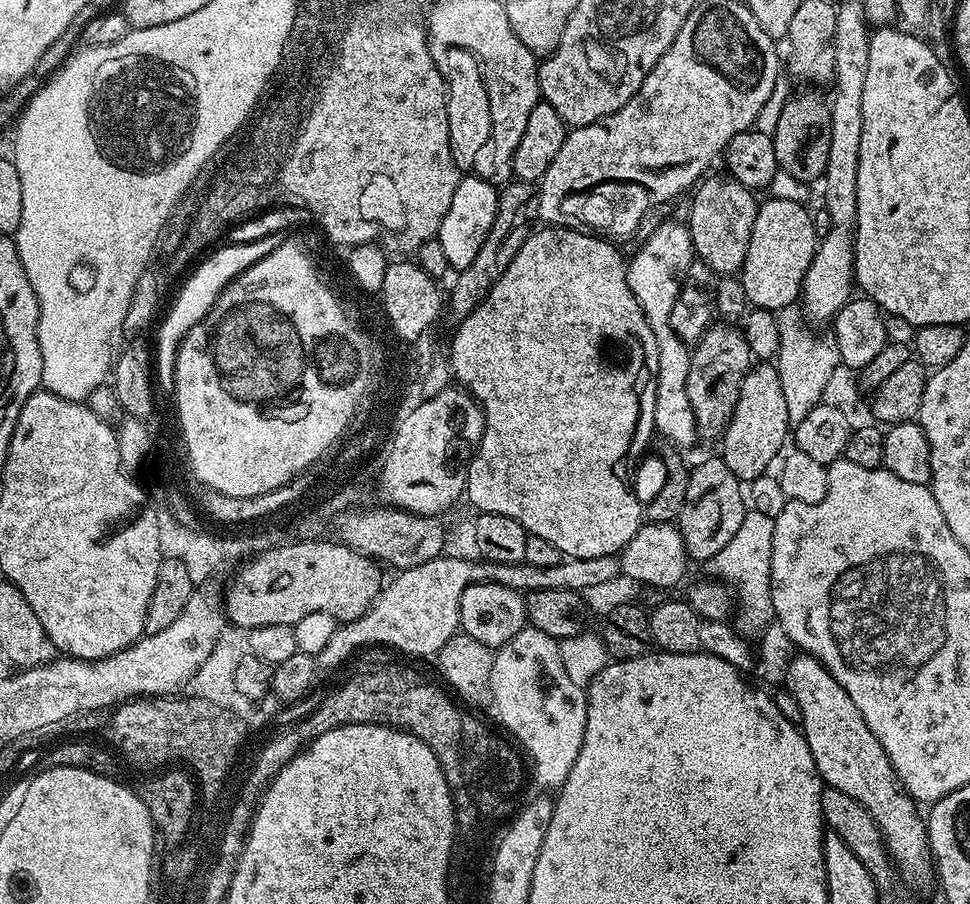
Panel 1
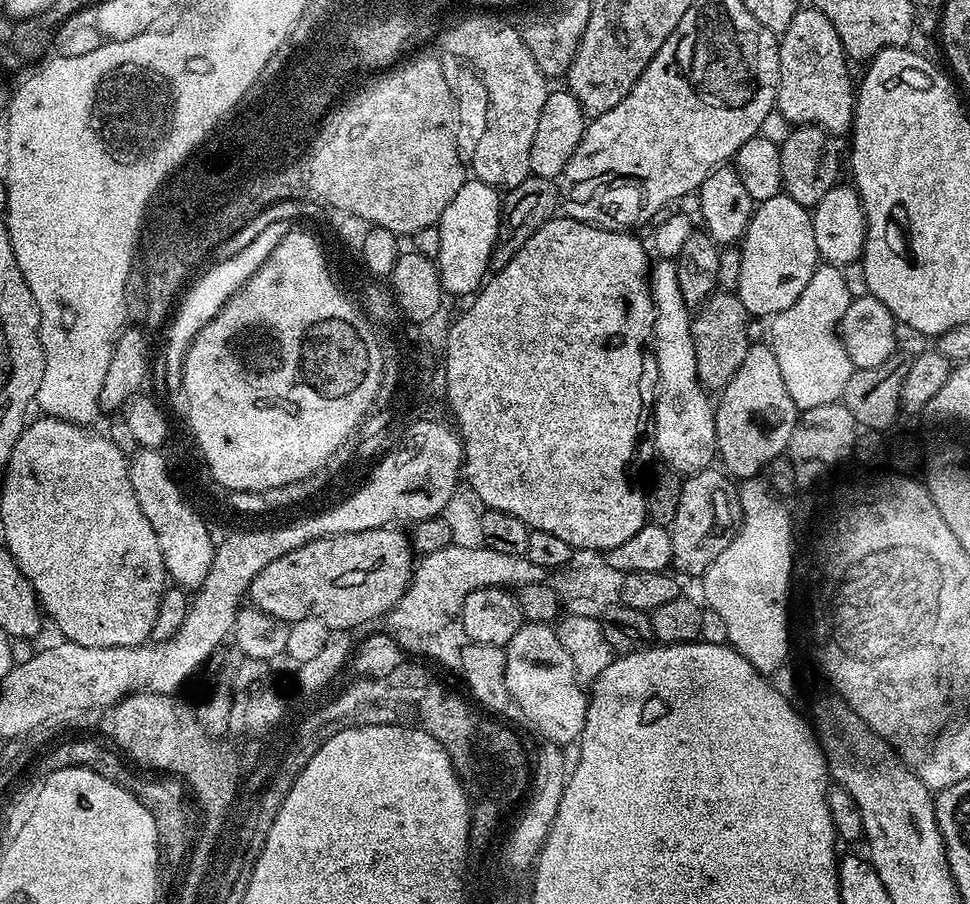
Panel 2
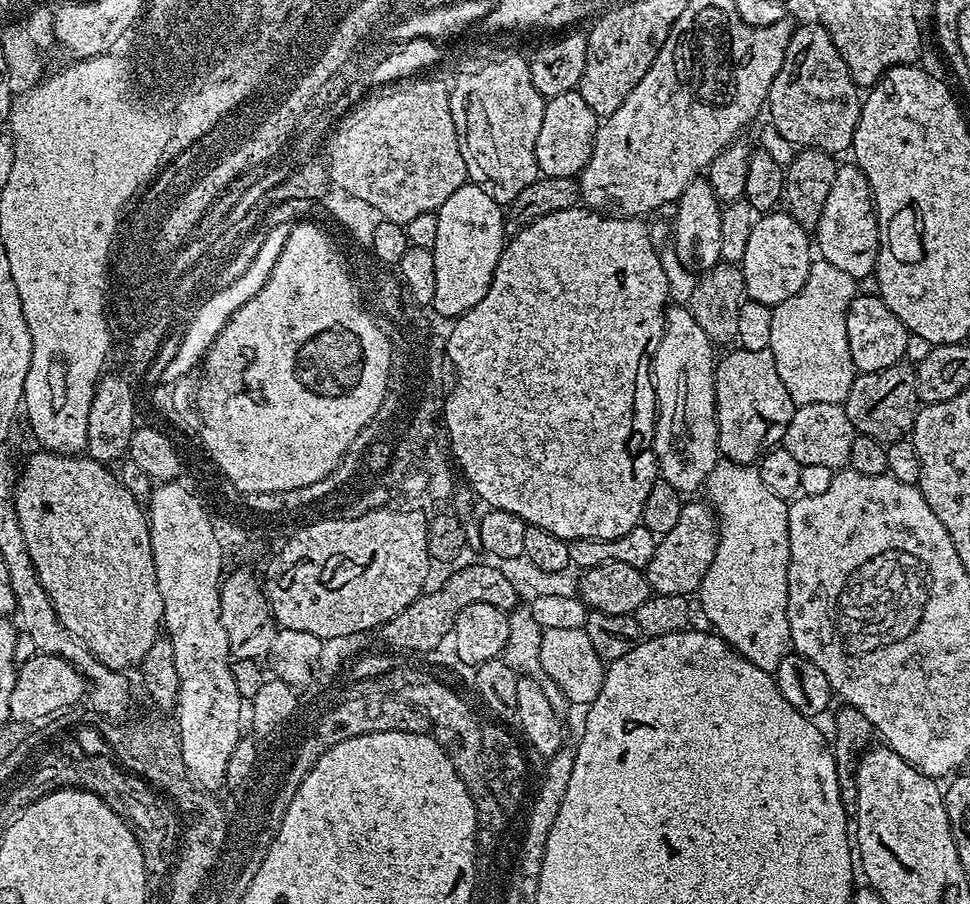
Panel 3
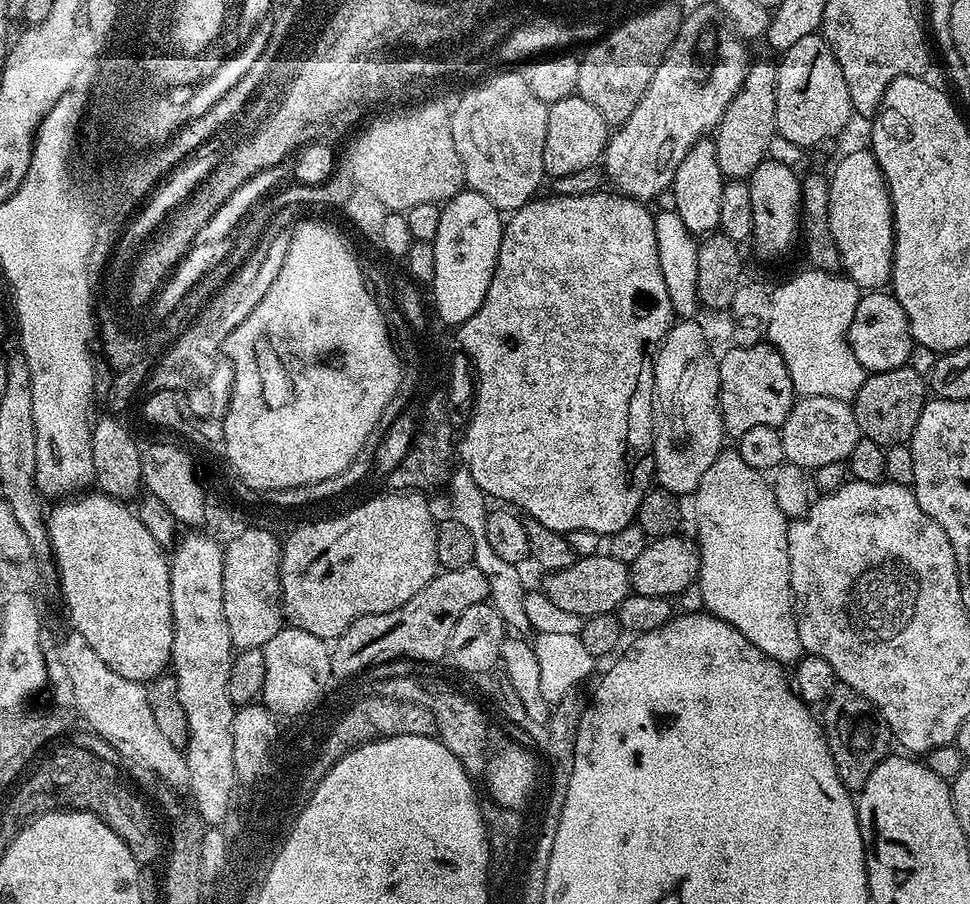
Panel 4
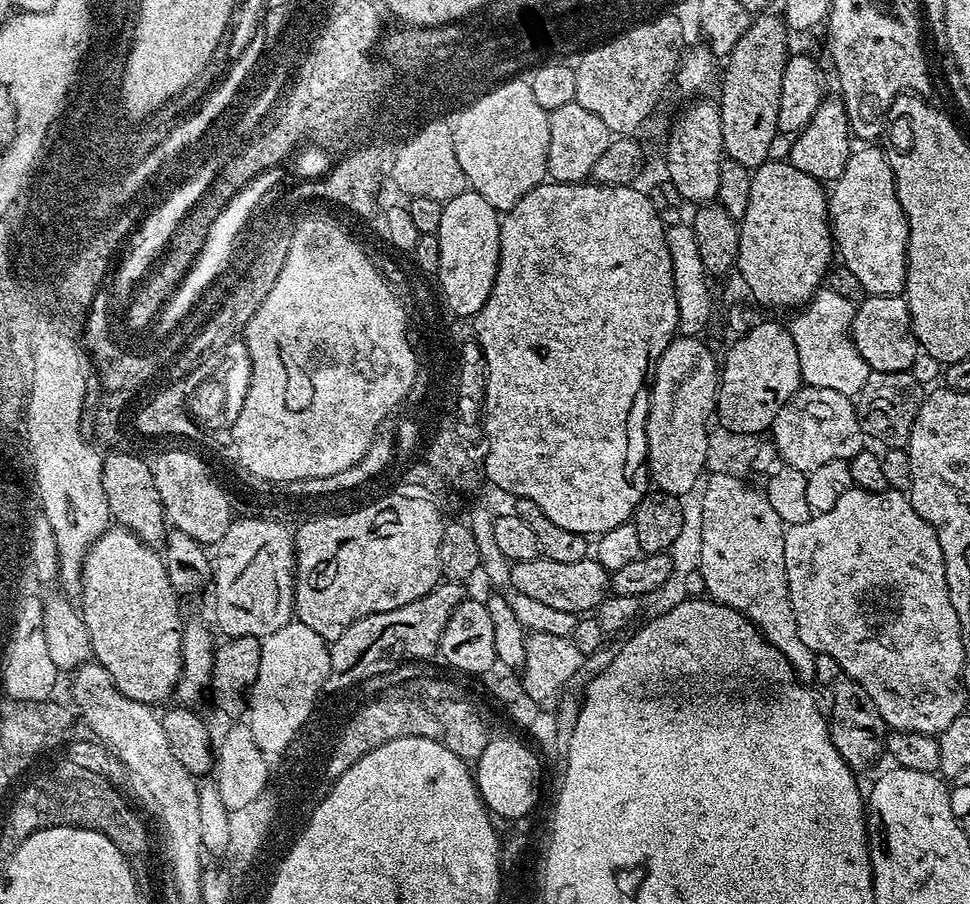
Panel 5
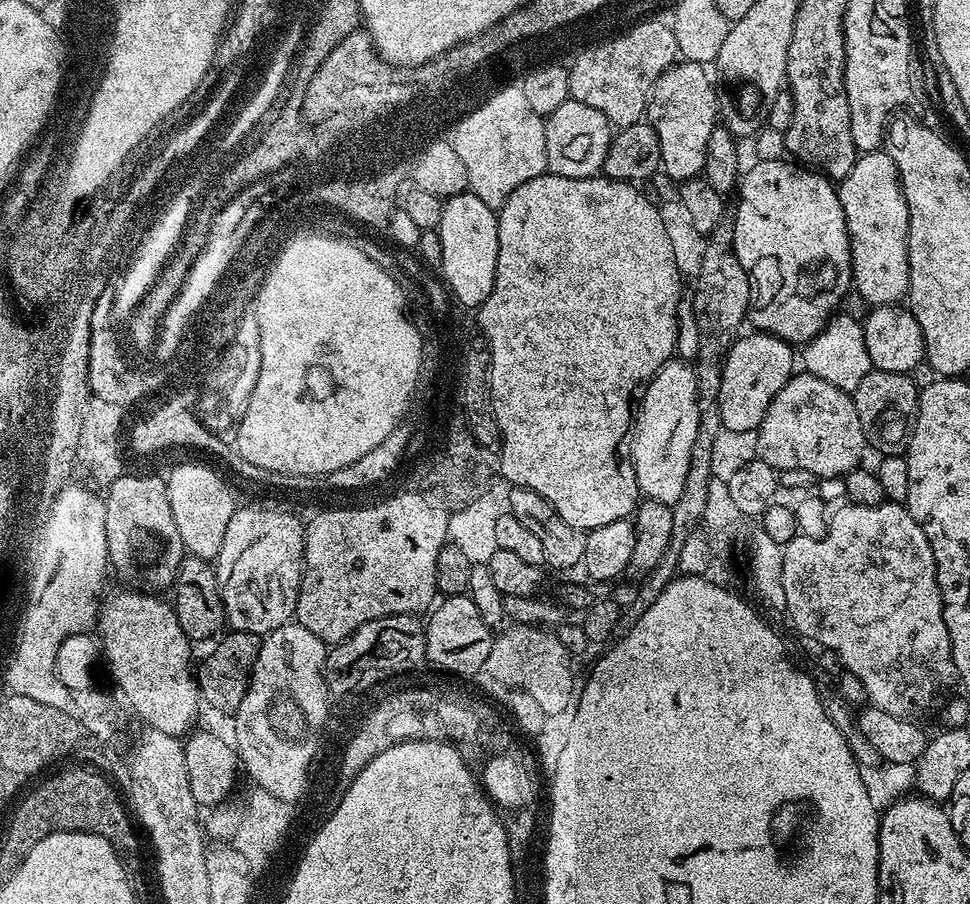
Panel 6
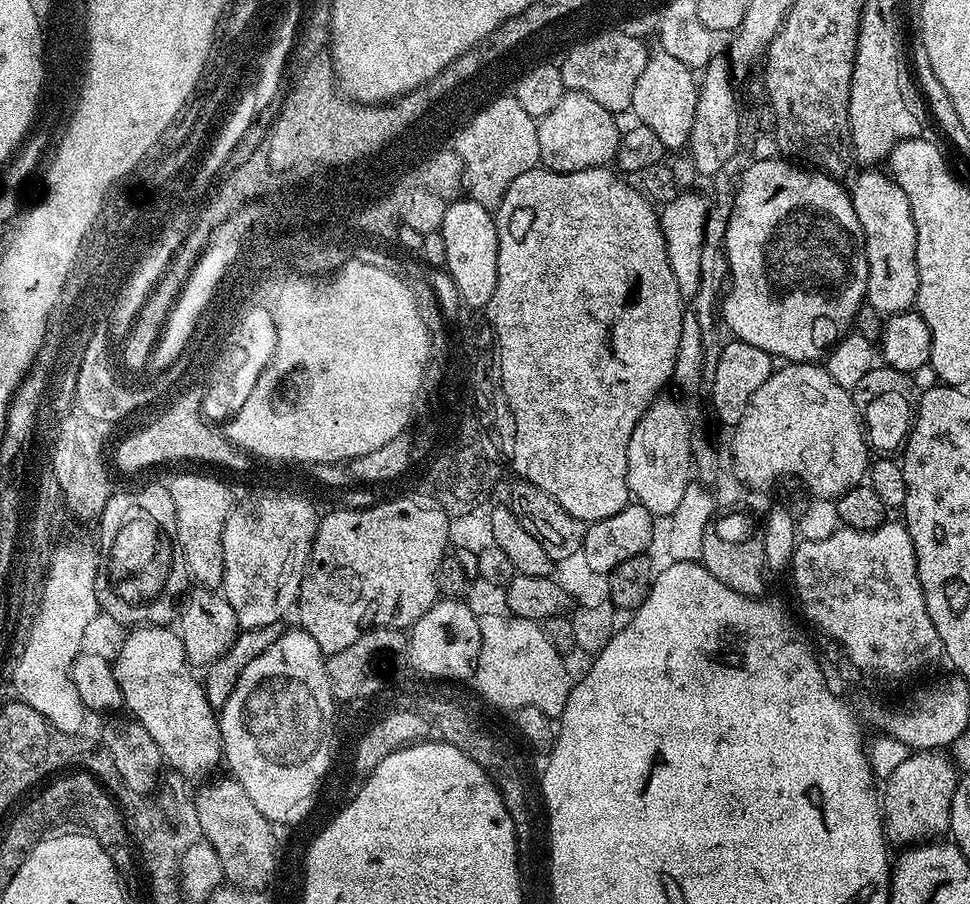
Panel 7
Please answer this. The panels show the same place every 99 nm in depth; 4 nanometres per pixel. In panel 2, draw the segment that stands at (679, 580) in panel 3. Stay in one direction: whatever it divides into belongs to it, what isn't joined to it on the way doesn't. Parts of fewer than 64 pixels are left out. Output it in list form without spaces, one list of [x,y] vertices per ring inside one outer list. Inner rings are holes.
[[[707,468],[691,473],[683,479],[680,486],[677,514],[674,516],[674,522],[668,526],[671,534],[671,567],[690,576],[703,575],[714,558],[729,545],[740,523],[740,502],[737,489],[733,481],[721,469],[714,469]]]

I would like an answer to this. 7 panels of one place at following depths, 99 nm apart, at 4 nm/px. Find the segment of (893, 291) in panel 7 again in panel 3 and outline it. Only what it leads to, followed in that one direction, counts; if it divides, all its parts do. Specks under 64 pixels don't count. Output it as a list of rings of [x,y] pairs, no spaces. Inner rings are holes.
[[[837,167],[836,181],[830,186],[826,206],[822,206],[822,218],[814,229],[814,244],[823,260],[830,262],[830,266],[838,266],[838,270],[850,274],[857,282],[864,282],[875,273],[880,253],[880,227],[874,219],[872,191],[860,168]]]

